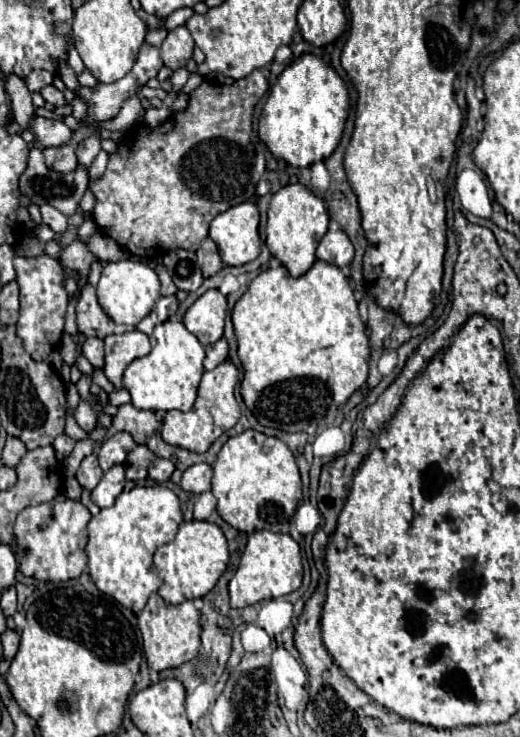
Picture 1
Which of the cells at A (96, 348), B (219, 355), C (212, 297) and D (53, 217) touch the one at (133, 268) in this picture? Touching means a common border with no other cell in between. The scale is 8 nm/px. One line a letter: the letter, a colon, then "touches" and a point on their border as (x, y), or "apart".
A: apart
B: apart
C: apart
D: apart

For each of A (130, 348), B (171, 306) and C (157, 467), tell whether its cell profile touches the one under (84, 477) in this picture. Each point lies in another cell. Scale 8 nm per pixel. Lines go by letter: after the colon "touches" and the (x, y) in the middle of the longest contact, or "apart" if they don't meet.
A: apart
B: apart
C: apart

